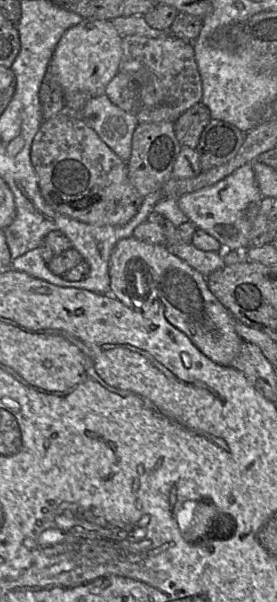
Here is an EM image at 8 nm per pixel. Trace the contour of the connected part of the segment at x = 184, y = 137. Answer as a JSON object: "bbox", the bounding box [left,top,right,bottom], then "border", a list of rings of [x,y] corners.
{"bbox":[173,102,211,149],"border":[[[201,102],[181,113],[173,122],[174,133],[179,143],[195,149],[203,129],[211,119],[209,109]]]}

